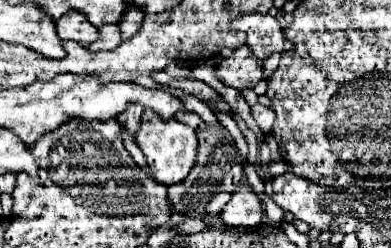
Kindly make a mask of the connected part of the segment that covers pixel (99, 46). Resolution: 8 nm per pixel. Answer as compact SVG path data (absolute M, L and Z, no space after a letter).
M103 25L103 27L99 27L99 39L95 43L91 43L89 49L93 53L109 51L109 49L115 49L119 43L121 43L119 27L117 25Z

